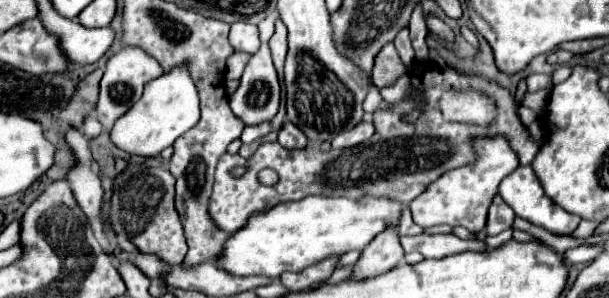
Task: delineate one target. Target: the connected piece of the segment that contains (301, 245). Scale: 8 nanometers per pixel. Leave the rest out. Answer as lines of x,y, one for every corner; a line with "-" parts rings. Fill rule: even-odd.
304,197
300,201
282,203
270,211
252,215
248,225
242,227
238,233
234,233
226,241
224,253
220,255
218,265
232,275
266,275
272,279
280,277
286,271
302,271
310,265
320,263
322,259
340,257
342,253
348,253
352,249
364,249
388,225
400,223
400,213
402,213
400,205
402,205
400,201
392,201
388,197
360,197
360,199

